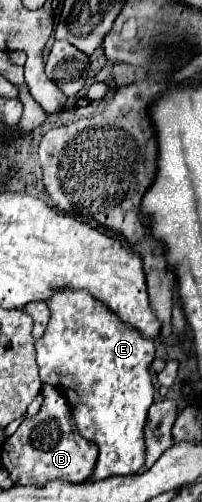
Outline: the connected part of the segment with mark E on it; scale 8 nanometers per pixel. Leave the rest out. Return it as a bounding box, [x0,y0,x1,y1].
[35,290,155,481]

